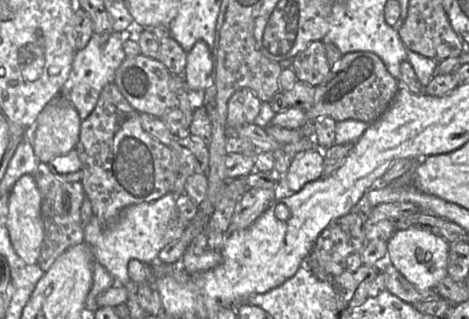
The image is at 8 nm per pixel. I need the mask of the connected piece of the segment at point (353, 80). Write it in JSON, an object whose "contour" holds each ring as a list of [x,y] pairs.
{"contour":[[[367,51],[349,52],[344,54],[339,63],[330,70],[326,81],[314,86],[314,102],[305,112],[305,116],[308,121],[330,117],[336,122],[354,119],[372,123],[387,110],[398,87],[398,80],[387,71],[376,54]]]}

